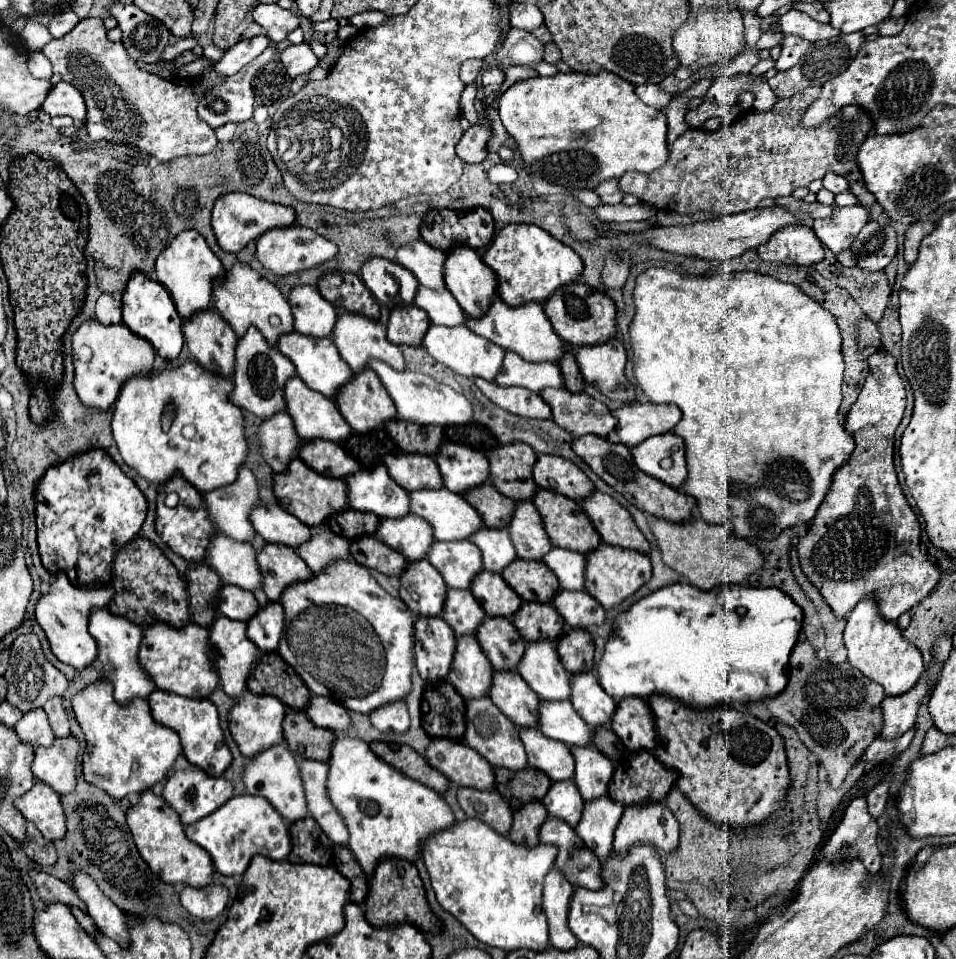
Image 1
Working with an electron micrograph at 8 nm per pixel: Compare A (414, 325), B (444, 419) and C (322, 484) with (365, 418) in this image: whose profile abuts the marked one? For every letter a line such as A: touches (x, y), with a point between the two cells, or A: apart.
A: apart
B: touches (385, 389)
C: apart

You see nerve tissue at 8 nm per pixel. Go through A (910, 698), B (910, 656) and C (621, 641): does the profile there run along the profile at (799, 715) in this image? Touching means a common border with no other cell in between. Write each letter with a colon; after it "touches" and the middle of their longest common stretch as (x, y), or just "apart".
A: touches (881, 715)
B: touches (867, 677)
C: touches (787, 673)

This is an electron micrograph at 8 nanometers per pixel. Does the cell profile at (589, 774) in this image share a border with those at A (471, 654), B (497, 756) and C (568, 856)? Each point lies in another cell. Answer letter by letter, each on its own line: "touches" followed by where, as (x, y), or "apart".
A: apart
B: apart
C: apart

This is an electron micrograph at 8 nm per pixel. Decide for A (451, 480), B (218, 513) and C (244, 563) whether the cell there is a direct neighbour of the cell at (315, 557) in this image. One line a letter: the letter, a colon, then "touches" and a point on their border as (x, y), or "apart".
A: apart
B: apart
C: apart

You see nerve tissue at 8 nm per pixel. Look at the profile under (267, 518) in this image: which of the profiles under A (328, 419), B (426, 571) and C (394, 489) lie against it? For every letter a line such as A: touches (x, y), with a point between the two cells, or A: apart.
A: apart
B: apart
C: apart

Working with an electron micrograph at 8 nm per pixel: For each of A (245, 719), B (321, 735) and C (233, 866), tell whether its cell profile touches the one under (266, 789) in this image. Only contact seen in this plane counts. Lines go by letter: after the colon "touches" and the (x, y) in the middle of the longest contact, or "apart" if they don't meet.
A: touches (265, 748)
B: touches (290, 749)
C: touches (271, 804)

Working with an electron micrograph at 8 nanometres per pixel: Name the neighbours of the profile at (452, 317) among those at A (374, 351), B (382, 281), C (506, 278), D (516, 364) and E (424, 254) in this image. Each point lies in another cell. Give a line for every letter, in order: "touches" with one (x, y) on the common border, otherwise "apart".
A: apart
B: touches (415, 293)
C: apart
D: apart
E: touches (432, 289)

